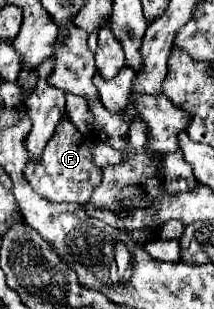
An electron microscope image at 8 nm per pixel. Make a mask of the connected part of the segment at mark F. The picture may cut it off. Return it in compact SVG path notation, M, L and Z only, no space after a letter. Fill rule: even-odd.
M61 117L55 135L43 149L39 161L29 161L25 167L25 177L31 183L31 187L47 197L49 201L67 201L67 203L87 203L91 199L91 193L99 187L103 169L95 165L93 153L91 153L91 141L77 131L77 127L71 123L71 119Z

